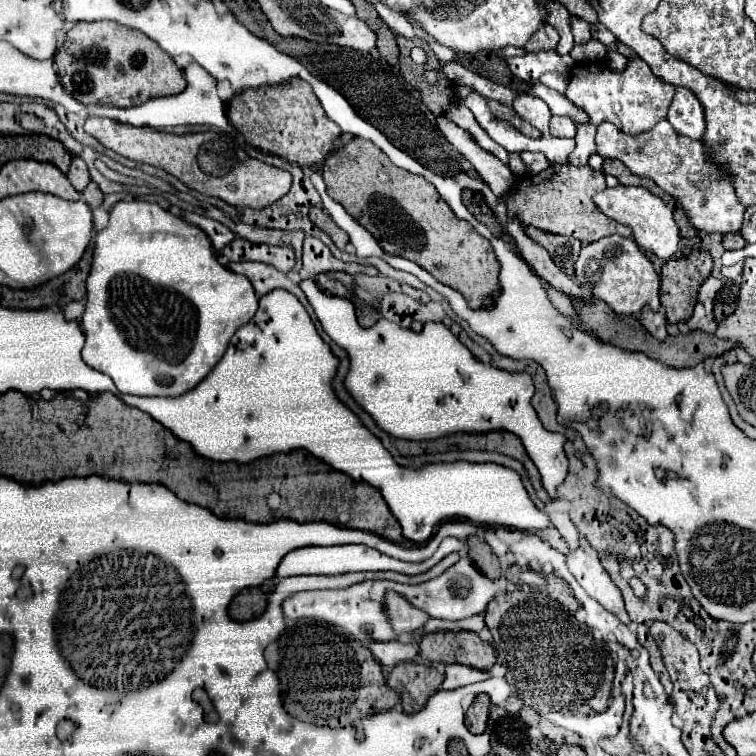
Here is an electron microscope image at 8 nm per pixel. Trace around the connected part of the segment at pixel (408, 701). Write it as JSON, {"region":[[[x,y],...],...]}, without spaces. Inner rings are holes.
{"region":[[[400,663],[388,675],[388,685],[400,693],[402,709],[406,713],[408,709],[422,709],[430,695],[438,691],[442,681],[442,673],[438,673],[432,665],[422,663]]]}

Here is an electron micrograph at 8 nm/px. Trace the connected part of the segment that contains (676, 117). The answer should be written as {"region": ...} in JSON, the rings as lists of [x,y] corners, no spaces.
{"region":[[[676,87],[676,95],[668,109],[668,119],[678,133],[688,135],[690,139],[702,139],[706,129],[706,115],[694,91]]]}

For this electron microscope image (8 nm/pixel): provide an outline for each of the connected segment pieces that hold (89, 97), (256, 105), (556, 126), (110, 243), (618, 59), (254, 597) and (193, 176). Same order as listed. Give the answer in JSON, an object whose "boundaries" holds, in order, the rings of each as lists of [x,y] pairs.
{"boundaries":[[[[78,21],[68,31],[64,45],[56,51],[54,63],[58,69],[58,77],[68,95],[72,95],[80,103],[98,103],[98,105],[114,105],[114,107],[130,107],[140,105],[152,97],[160,97],[160,91],[176,91],[180,93],[186,87],[182,69],[172,61],[168,53],[164,53],[150,37],[140,33],[138,29],[130,29],[126,25],[114,21]]],[[[302,79],[240,91],[228,101],[226,115],[248,145],[308,167],[322,163],[340,135],[340,127],[326,117],[312,87]]],[[[552,117],[550,131],[556,137],[576,137],[576,125],[568,117]]],[[[118,201],[112,211],[110,211],[110,223],[106,229],[98,231],[94,237],[94,255],[92,255],[92,267],[90,275],[86,281],[86,309],[82,315],[82,331],[86,335],[86,345],[82,349],[82,359],[86,365],[90,365],[96,371],[102,371],[112,377],[116,389],[120,393],[130,393],[130,395],[160,395],[160,397],[178,397],[192,387],[196,387],[208,373],[210,369],[222,359],[222,355],[228,349],[228,343],[232,335],[254,317],[258,309],[258,299],[252,289],[252,283],[244,275],[236,275],[230,269],[222,267],[214,255],[214,249],[210,245],[210,239],[202,229],[196,225],[186,223],[184,219],[164,211],[156,203],[146,203],[146,201]]],[[[610,51],[608,55],[606,55],[606,63],[610,65],[610,69],[614,69],[614,71],[624,71],[626,69],[626,65],[628,65],[628,59],[622,55],[622,53],[618,53],[618,51]]],[[[254,587],[244,589],[234,597],[228,607],[228,613],[232,617],[238,617],[238,621],[246,621],[258,617],[264,611],[264,607],[266,607],[266,593],[260,587]]],[[[88,117],[84,129],[90,135],[94,135],[106,149],[112,149],[118,155],[124,155],[124,157],[140,161],[140,163],[160,167],[166,173],[178,177],[190,189],[194,189],[202,195],[208,195],[208,197],[218,197],[234,207],[252,207],[252,209],[268,207],[274,201],[282,199],[290,191],[290,185],[292,185],[292,175],[288,171],[266,165],[258,159],[252,159],[242,149],[236,151],[236,165],[226,175],[212,177],[212,175],[204,173],[198,165],[196,155],[198,155],[200,147],[204,145],[204,141],[210,141],[210,137],[212,137],[210,133],[174,135],[174,133],[164,133],[164,131],[156,131],[150,127],[134,127],[134,125],[126,125],[126,123],[118,123],[118,121],[102,119],[102,117]]]]}

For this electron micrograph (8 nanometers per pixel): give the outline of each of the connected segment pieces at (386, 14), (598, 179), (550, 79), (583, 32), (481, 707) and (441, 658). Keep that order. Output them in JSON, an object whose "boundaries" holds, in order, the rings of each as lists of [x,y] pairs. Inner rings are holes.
{"boundaries":[[[[372,1],[372,5],[376,7],[378,15],[384,19],[384,23],[394,33],[402,33],[404,37],[414,37],[414,29],[410,25],[406,25],[406,21],[402,21],[402,15],[400,13],[394,13],[394,9],[386,9],[386,5],[378,5],[376,1]]],[[[572,163],[552,165],[538,175],[520,177],[520,181],[508,193],[508,217],[518,217],[524,227],[532,225],[550,233],[572,235],[582,243],[592,243],[612,233],[632,237],[630,227],[606,217],[592,201],[592,197],[602,189],[606,189],[602,171],[594,171],[588,165],[576,167]]],[[[546,73],[540,77],[540,83],[558,91],[558,93],[564,93],[566,87],[568,87],[568,75],[560,75],[560,73]]],[[[578,17],[571,19],[572,33],[576,43],[584,44],[591,39],[591,26],[588,22]]],[[[482,693],[472,701],[472,705],[466,711],[466,725],[472,733],[484,733],[488,725],[488,711],[490,711],[490,697]]],[[[472,631],[424,633],[420,639],[420,655],[438,663],[464,663],[486,671],[496,663],[492,645]]]]}

